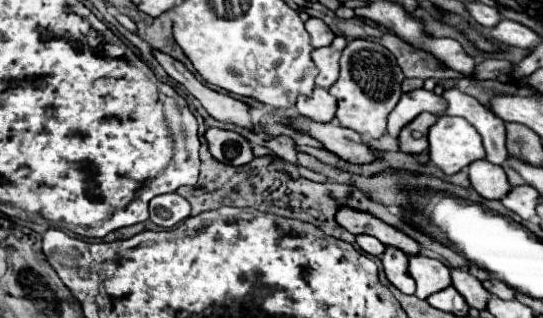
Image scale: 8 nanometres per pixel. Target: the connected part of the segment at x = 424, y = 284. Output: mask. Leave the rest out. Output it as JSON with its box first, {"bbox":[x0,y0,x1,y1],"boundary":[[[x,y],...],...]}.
{"bbox":[409,255,451,299],"boundary":[[[421,255],[409,257],[409,273],[417,283],[415,297],[419,299],[427,299],[429,295],[439,293],[451,285],[449,269],[437,259],[429,259]]]}

